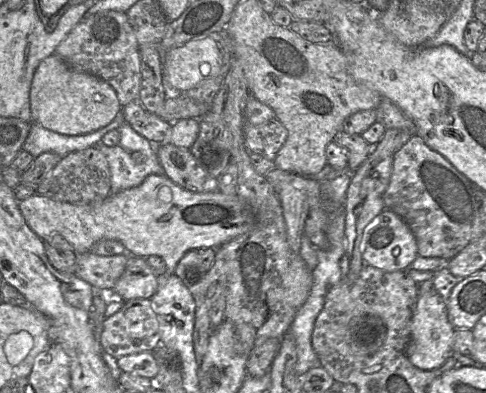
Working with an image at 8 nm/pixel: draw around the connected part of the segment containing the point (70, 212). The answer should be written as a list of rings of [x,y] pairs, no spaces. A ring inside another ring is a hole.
[[[165,174],[148,175],[137,187],[110,194],[98,203],[74,204],[54,200],[38,193],[19,201],[18,207],[28,226],[42,239],[52,235],[61,235],[78,254],[91,252],[91,248],[100,240],[120,241],[129,254],[141,256],[158,255],[166,262],[164,275],[174,273],[182,255],[191,249],[218,248],[233,238],[248,232],[254,225],[254,216],[249,207],[235,195],[221,191],[192,192],[177,185]]]

